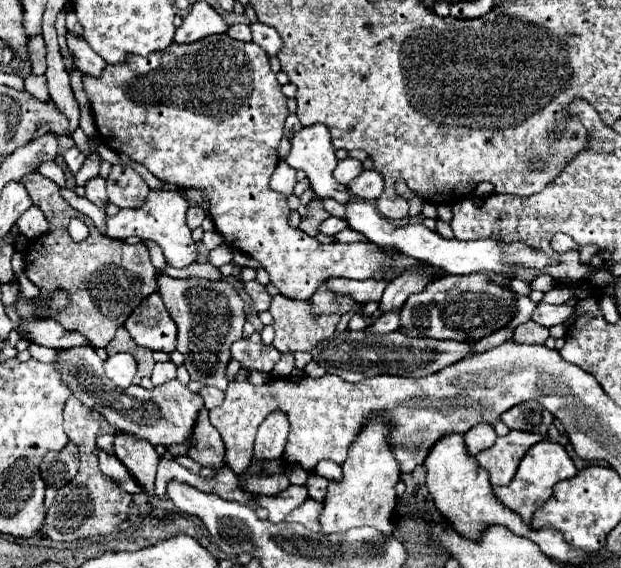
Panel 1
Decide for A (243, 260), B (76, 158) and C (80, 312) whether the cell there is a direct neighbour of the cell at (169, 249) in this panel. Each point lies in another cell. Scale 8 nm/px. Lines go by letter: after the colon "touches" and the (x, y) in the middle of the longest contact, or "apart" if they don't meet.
A: apart
B: apart
C: touches (115, 238)

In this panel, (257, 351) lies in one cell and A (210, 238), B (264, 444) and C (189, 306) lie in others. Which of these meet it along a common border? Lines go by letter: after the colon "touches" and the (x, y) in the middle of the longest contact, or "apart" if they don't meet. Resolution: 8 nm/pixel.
A: apart
B: apart
C: touches (231, 345)

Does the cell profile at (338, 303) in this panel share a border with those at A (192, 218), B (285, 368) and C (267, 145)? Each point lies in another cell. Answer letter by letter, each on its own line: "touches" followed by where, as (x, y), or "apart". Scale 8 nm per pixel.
A: apart
B: apart
C: touches (317, 289)

